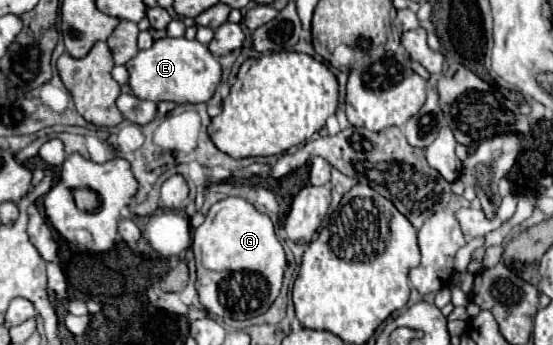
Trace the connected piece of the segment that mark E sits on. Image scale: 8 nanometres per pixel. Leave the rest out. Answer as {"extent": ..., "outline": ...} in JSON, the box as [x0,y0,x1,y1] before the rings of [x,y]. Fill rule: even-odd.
{"extent":[127,38,221,102],"outline":[[[187,38],[155,40],[149,50],[139,50],[139,54],[127,62],[127,70],[131,76],[129,86],[133,94],[153,102],[207,102],[221,82],[221,64],[217,58],[209,52],[207,46]]]}

